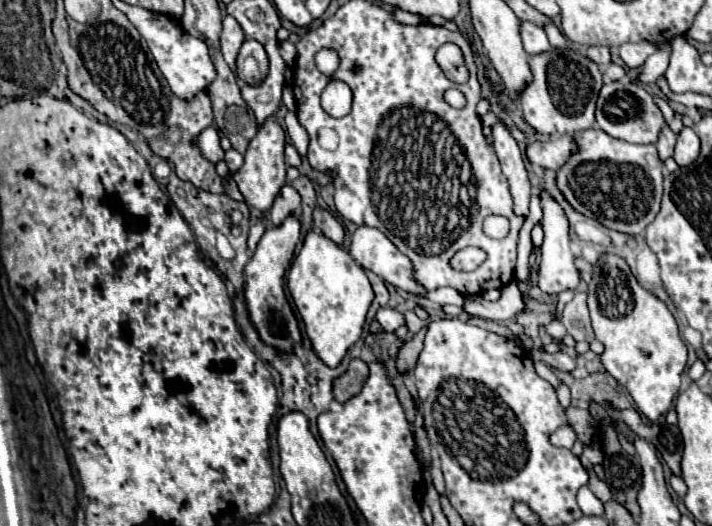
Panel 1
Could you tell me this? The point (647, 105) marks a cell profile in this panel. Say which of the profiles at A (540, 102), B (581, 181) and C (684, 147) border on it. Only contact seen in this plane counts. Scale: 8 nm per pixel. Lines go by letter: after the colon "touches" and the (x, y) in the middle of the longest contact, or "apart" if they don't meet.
A: touches (595, 106)
B: touches (622, 139)
C: apart

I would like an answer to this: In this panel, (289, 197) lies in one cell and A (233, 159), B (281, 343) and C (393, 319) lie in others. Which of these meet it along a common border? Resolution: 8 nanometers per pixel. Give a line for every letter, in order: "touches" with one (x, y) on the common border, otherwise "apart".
A: apart
B: touches (284, 219)
C: apart

